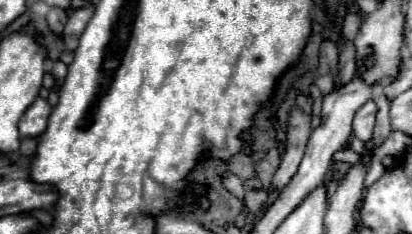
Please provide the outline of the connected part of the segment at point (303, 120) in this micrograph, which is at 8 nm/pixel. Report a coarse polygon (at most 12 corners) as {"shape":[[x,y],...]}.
{"shape":[[293,107],[287,123],[287,151],[271,181],[269,207],[303,159],[311,115]]}

